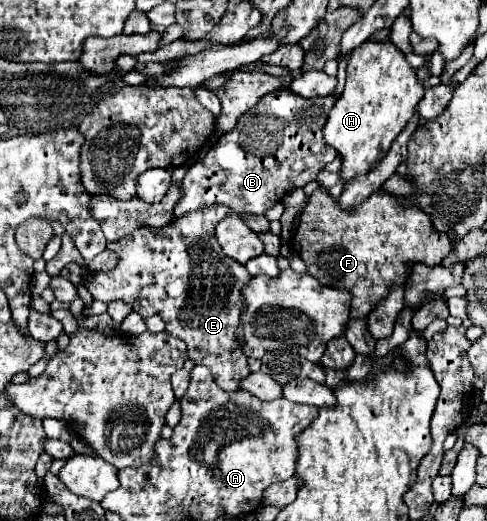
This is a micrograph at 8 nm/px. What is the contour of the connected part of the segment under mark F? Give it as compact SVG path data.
M318 187L306 203L292 237L292 245L298 257L306 263L308 273L314 275L322 285L348 289L352 293L352 317L366 317L378 305L378 301L388 295L388 289L392 285L404 285L414 263L438 265L452 249L448 235L442 235L440 231L434 231L434 227L430 227L430 215L418 211L418 207L406 205L406 199L400 195L378 189L370 195L370 199L346 211L324 187Z

